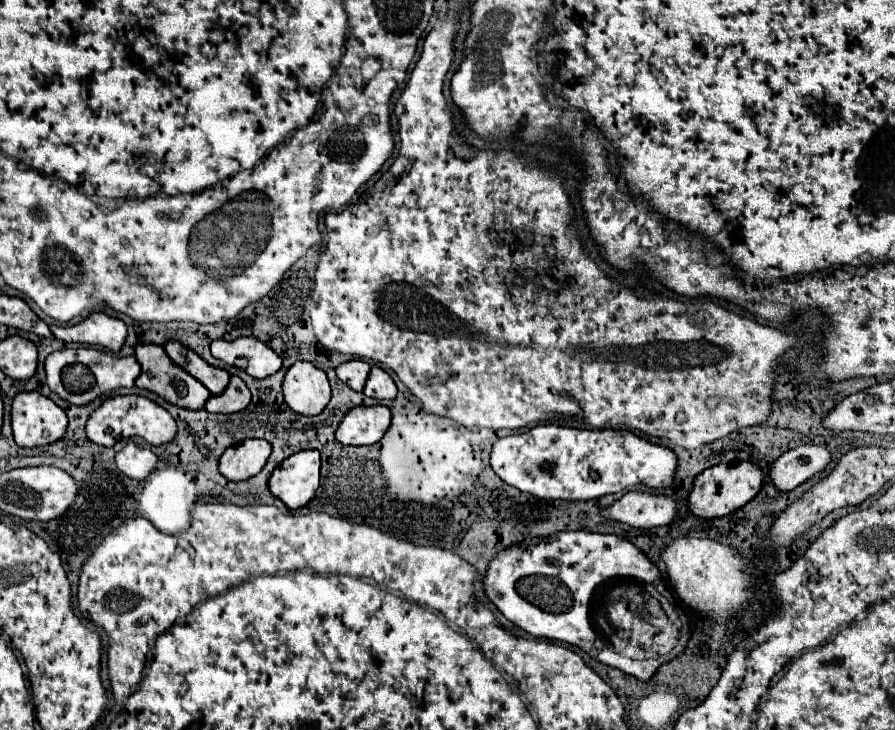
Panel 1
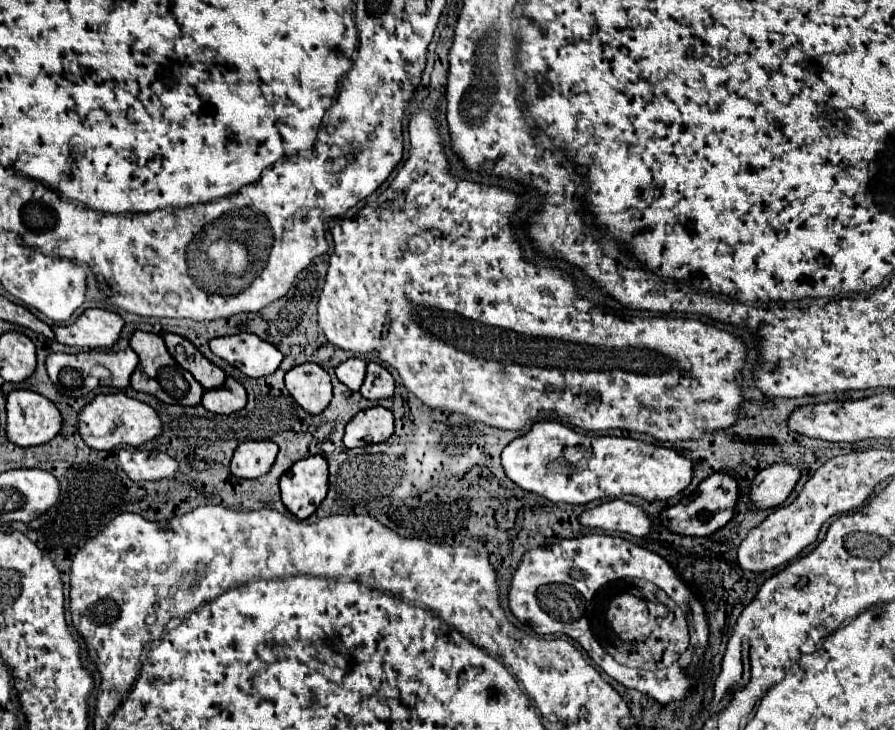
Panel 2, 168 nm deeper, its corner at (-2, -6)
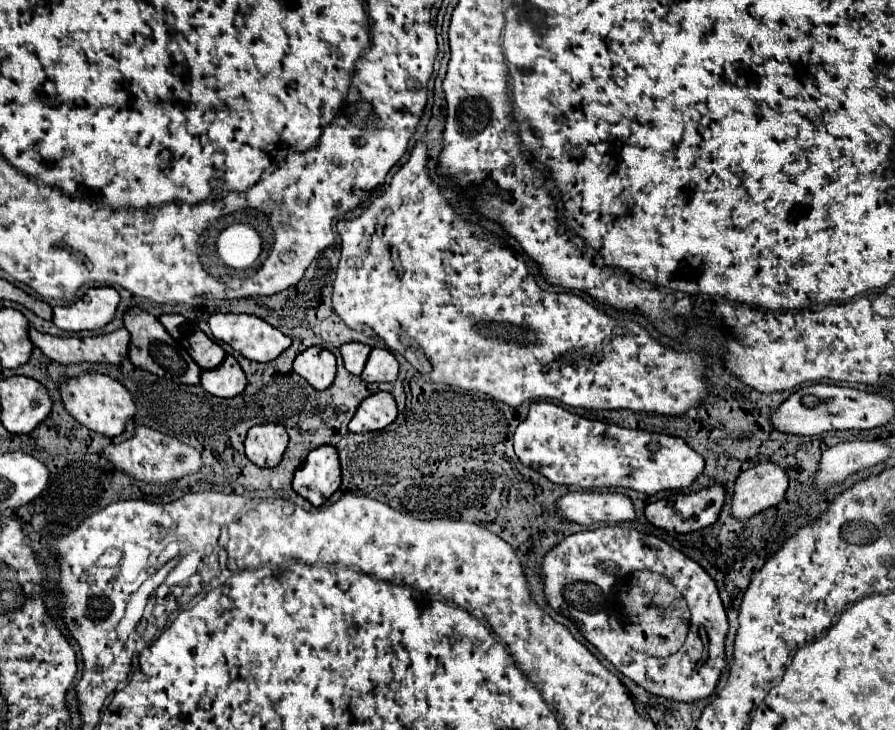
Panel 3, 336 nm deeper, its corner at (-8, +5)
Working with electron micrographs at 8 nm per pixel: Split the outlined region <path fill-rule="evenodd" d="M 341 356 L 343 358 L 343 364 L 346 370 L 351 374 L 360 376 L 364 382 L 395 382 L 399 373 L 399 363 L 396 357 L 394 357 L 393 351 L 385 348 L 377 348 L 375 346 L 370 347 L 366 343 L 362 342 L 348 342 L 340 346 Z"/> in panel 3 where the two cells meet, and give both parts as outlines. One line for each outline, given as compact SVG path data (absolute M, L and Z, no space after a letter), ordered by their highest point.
M353 341L342 344L339 349L346 370L351 374L360 376L364 371L364 365L368 360L371 347L366 343Z
M372 346L360 378L368 383L395 382L399 373L399 363L392 352Z

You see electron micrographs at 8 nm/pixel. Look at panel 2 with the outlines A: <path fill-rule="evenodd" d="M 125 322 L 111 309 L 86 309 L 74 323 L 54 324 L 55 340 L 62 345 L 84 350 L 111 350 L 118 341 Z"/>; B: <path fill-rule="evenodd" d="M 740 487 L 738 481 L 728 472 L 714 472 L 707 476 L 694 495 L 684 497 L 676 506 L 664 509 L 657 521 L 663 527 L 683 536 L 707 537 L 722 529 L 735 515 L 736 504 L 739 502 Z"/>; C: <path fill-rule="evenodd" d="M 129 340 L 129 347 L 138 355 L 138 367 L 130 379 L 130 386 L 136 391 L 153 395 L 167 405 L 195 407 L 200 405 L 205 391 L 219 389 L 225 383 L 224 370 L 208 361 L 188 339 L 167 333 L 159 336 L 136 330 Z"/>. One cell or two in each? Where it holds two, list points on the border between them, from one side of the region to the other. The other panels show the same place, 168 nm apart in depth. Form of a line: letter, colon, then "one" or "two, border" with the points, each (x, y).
A: one
B: one
C: two, border (163, 336), (162, 338), (169, 354), (205, 390)

